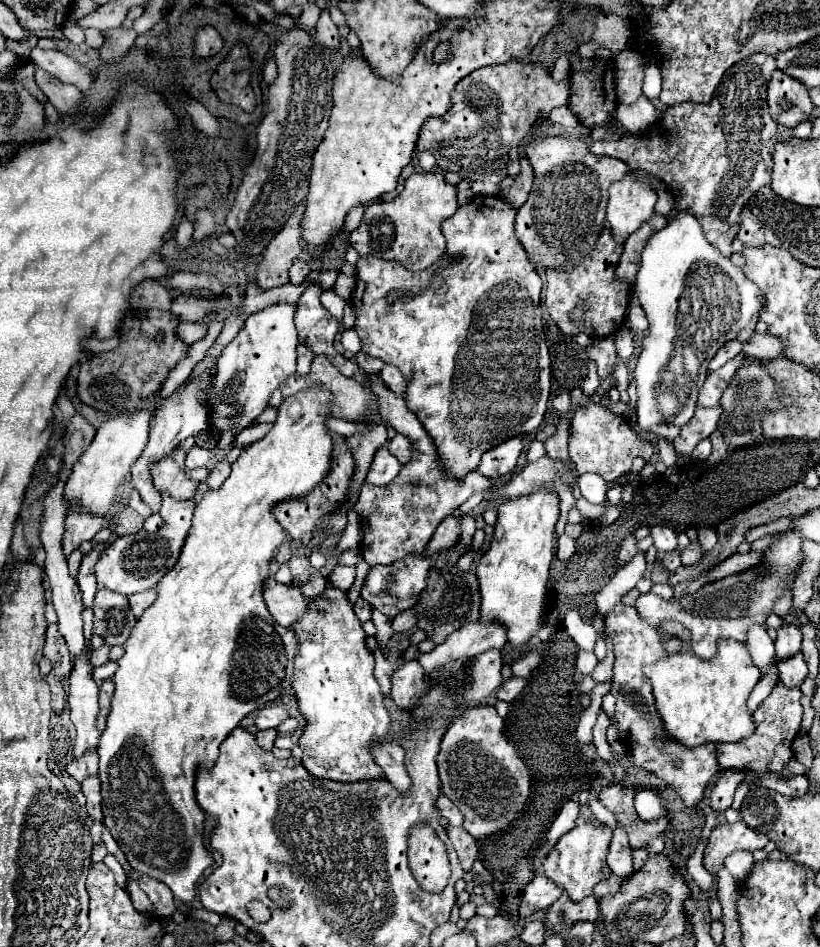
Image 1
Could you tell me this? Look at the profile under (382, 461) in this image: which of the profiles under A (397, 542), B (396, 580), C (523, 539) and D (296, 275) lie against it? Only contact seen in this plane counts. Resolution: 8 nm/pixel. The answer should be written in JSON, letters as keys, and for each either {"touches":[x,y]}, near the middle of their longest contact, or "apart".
{"A":{"touches":[387,483]},"B":"apart","C":"apart","D":"apart"}

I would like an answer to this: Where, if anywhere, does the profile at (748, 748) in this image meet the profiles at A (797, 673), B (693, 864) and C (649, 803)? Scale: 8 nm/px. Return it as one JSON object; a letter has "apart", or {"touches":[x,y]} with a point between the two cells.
{"A":{"touches":[788,686]},"B":"apart","C":"apart"}

